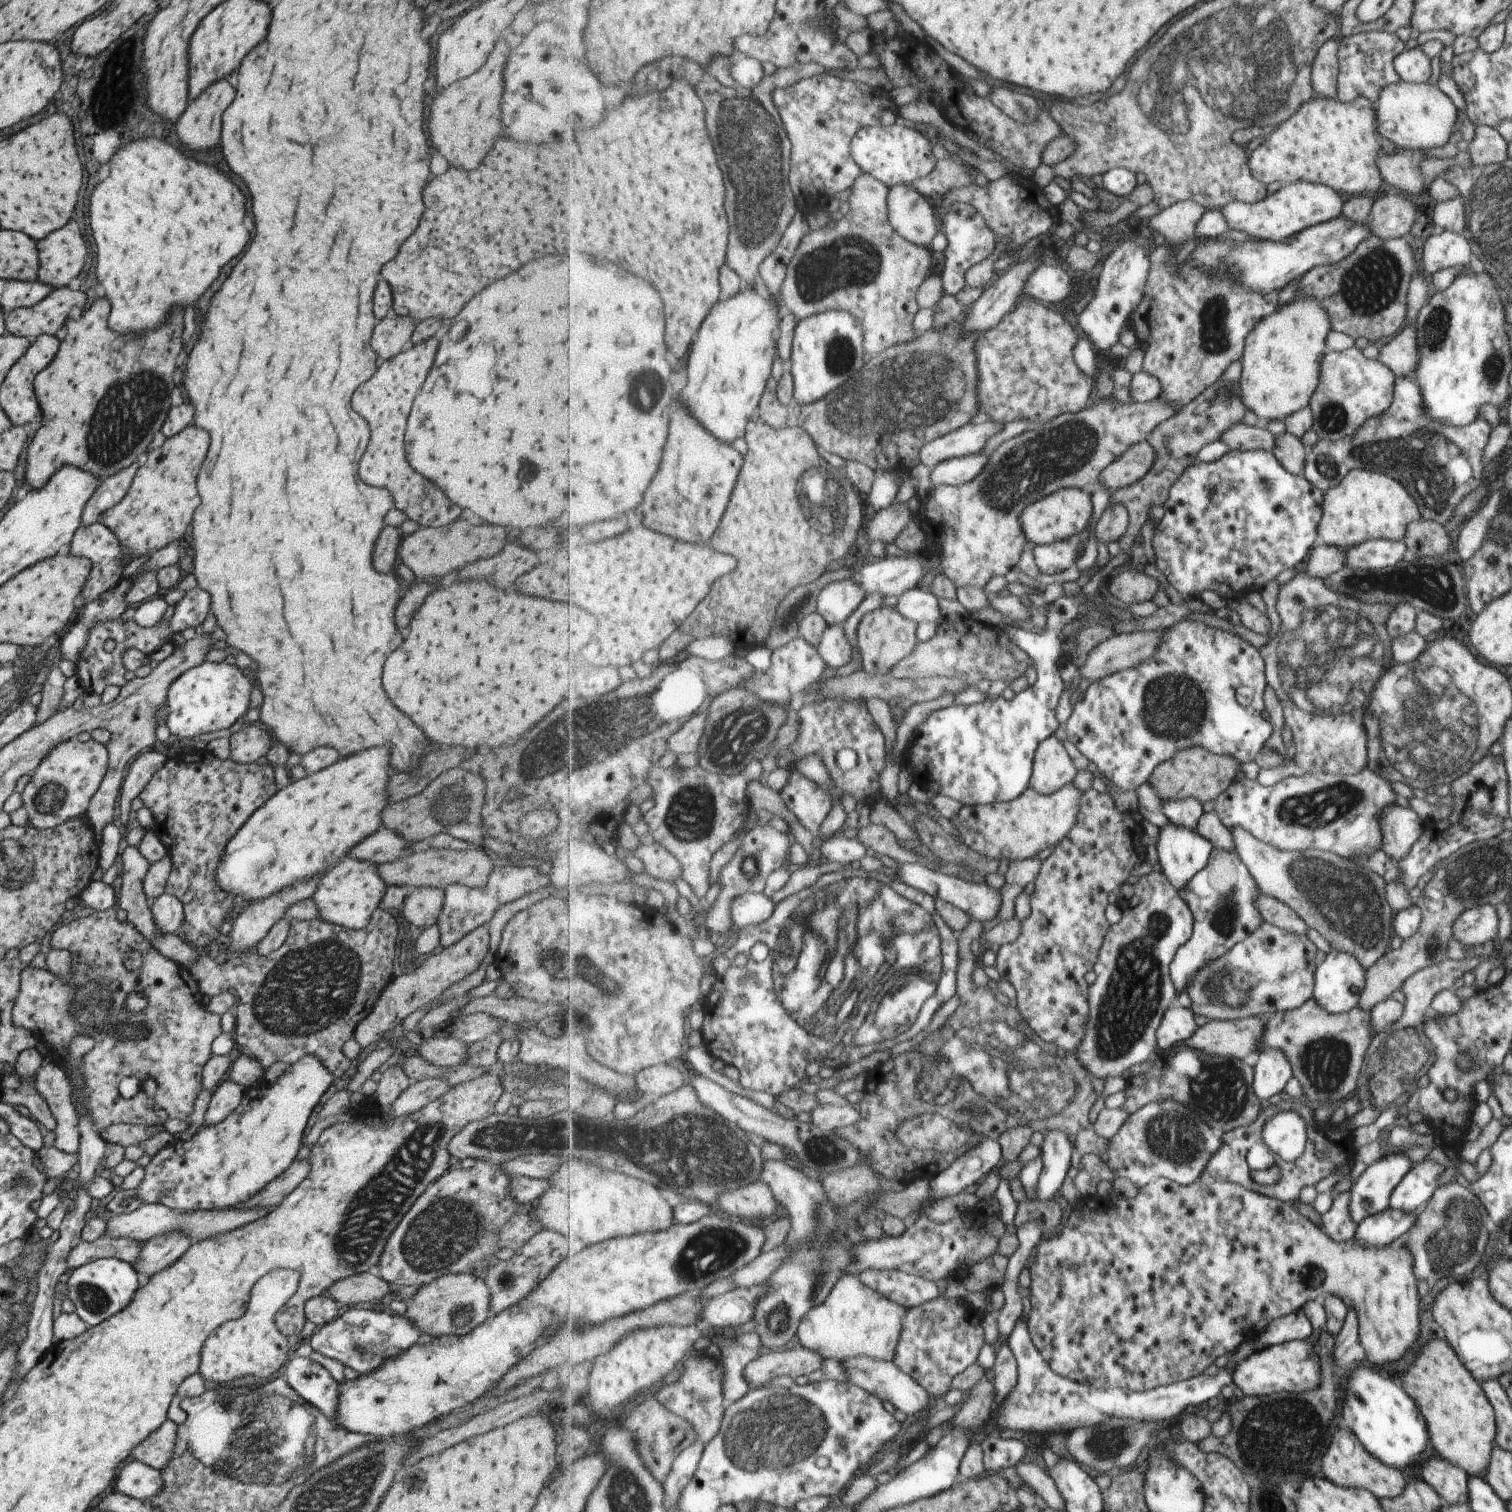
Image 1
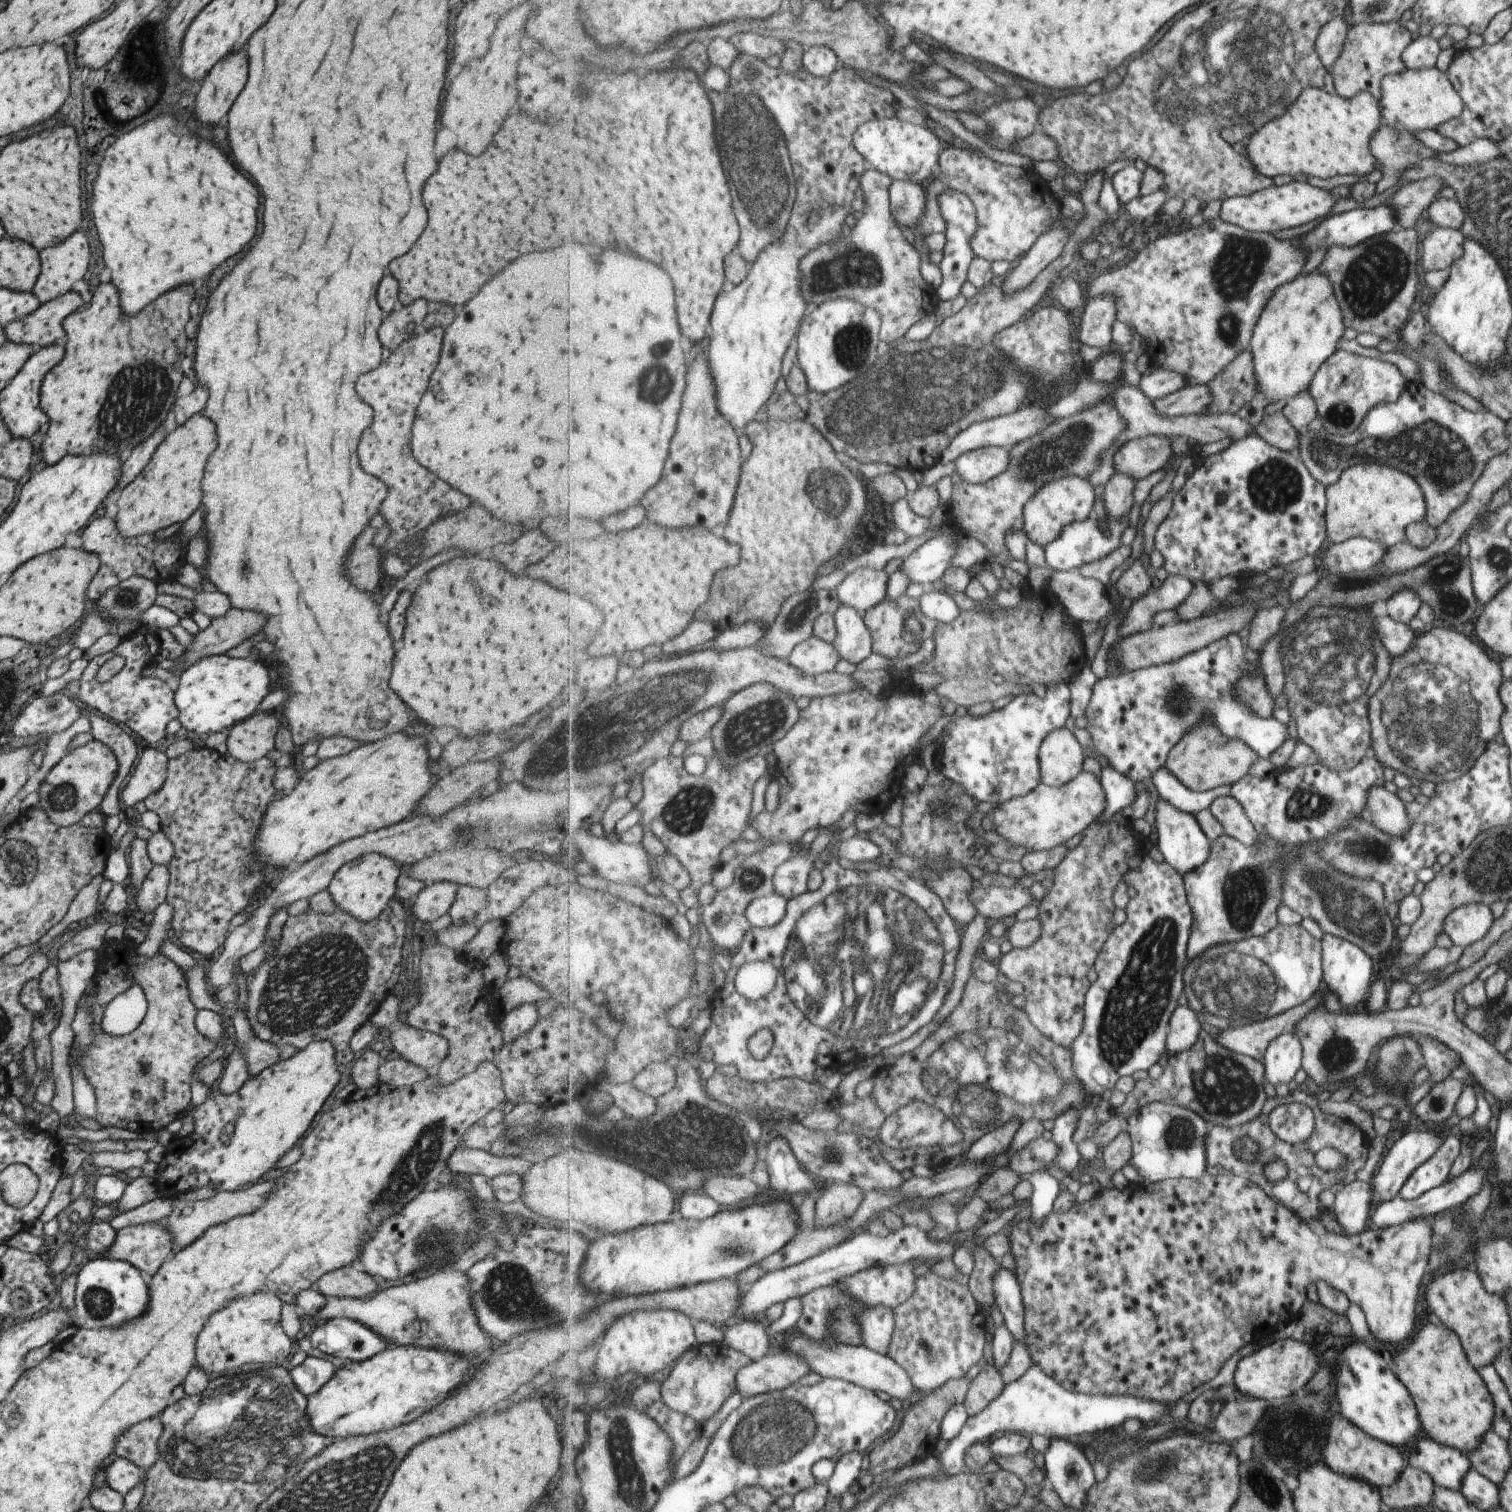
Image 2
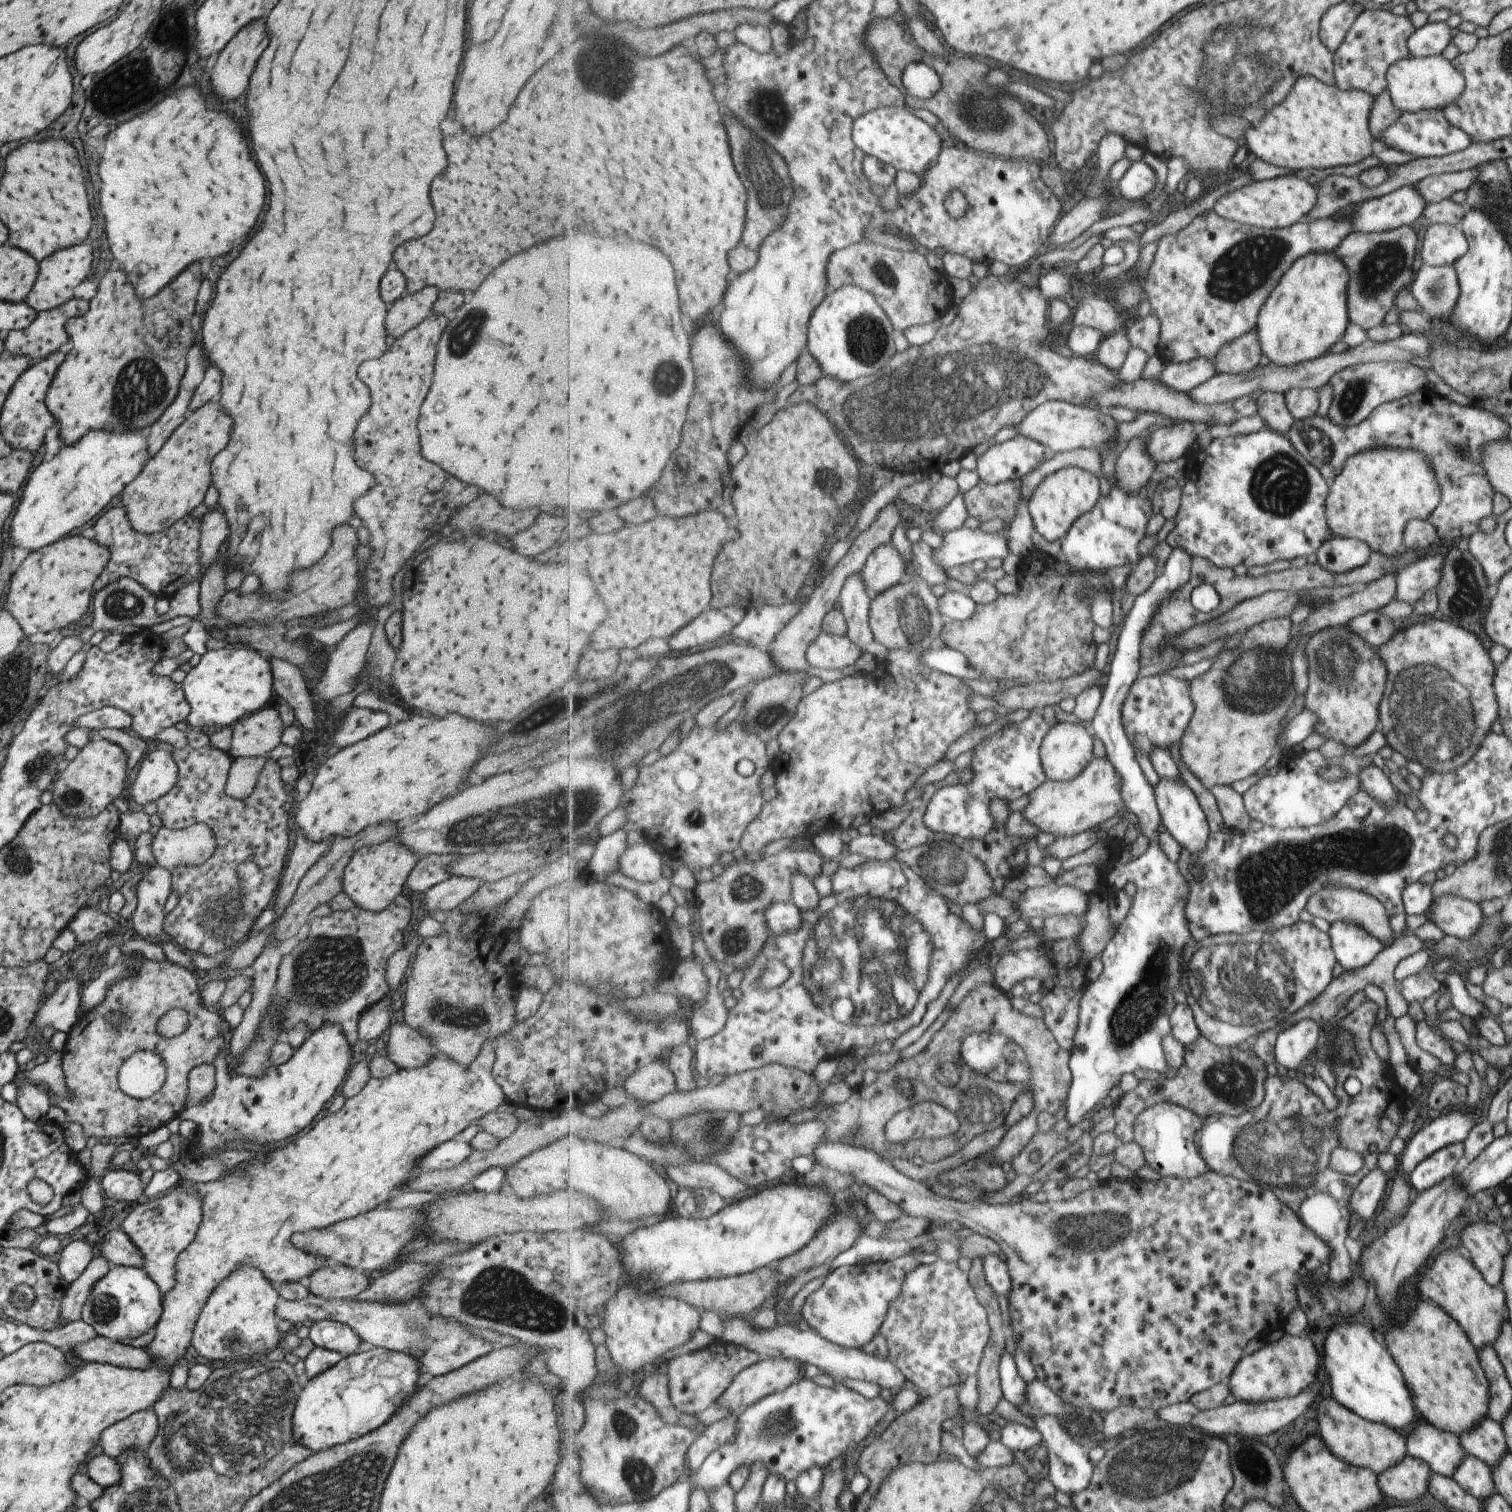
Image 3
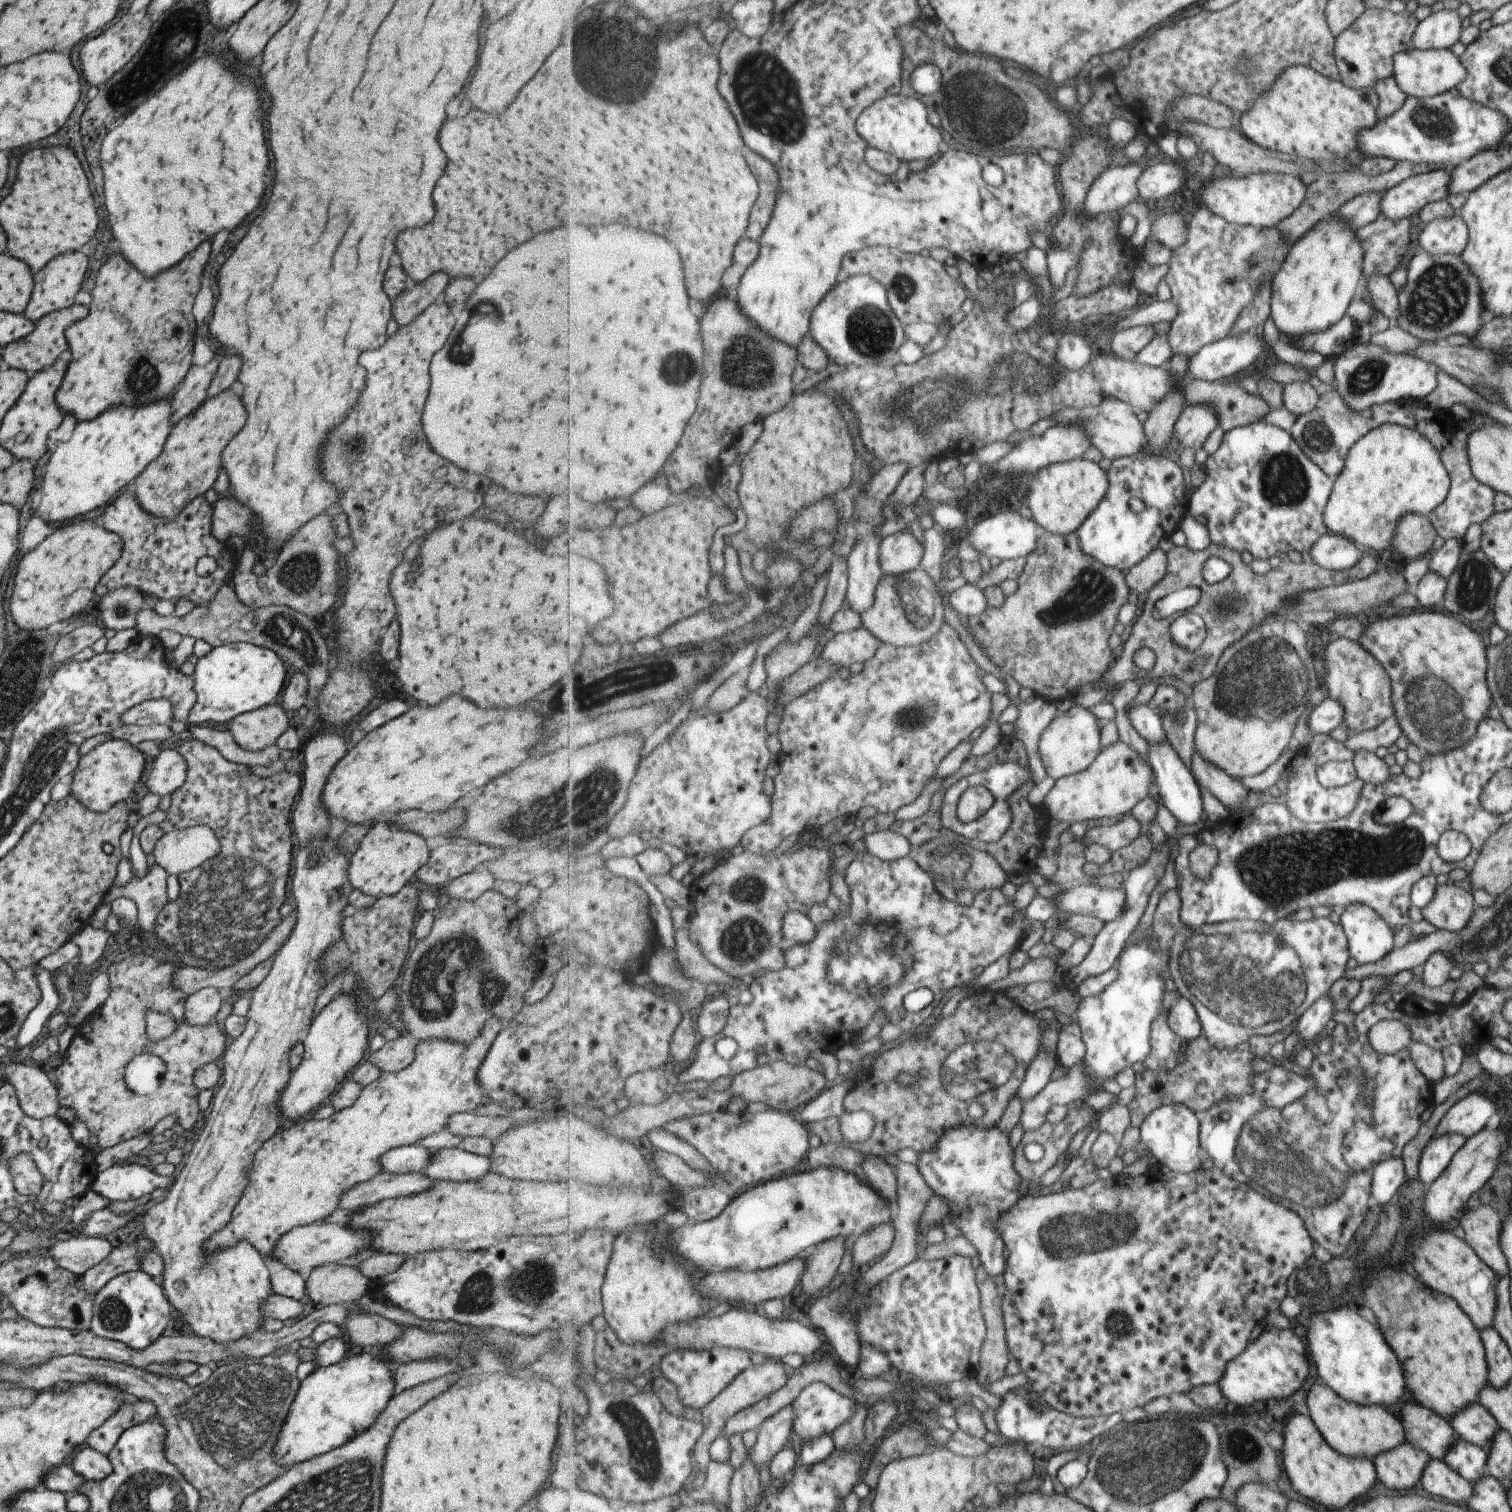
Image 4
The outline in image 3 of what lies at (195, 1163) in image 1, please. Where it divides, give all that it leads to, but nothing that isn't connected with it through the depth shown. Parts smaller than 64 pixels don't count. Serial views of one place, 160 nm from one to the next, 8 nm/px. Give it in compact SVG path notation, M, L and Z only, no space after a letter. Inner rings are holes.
M323 1023L311 1030L286 1063L273 1065L262 1077L254 1079L232 1074L222 1047L213 1062L215 1085L211 1094L201 1103L183 1109L178 1116L180 1120L195 1122L195 1139L199 1137L199 1148L209 1154L226 1142L230 1149L244 1141L257 1144L283 1142L305 1130L327 1100L335 1096L333 1093L349 1068L349 1058L350 1044L335 1023Z

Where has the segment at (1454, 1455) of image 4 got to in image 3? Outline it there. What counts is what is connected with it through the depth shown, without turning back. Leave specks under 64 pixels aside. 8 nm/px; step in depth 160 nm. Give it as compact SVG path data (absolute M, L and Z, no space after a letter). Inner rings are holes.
M1465 1454L1451 1477L1465 1492L1480 1501L1495 1492L1491 1468L1474 1456Z

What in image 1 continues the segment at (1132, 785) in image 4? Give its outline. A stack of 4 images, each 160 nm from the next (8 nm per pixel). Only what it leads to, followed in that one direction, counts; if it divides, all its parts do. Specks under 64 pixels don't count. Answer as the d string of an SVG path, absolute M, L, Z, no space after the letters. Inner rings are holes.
M1067 784L1055 794L1039 794L1037 790L1030 788L1023 792L1016 800L1011 802L1000 802L989 805L964 805L959 816L953 816L950 819L951 824L955 826L958 835L954 838L965 844L971 850L975 850L982 856L991 860L1009 860L1012 862L1021 862L1023 860L1035 858L1039 852L1047 848L1059 845L1068 835L1073 826L1077 823L1077 816L1081 812L1081 798L1083 792L1075 784Z

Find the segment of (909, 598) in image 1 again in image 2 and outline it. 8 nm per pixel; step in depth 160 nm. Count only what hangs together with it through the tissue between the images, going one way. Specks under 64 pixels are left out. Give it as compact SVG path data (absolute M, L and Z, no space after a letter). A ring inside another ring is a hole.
M929 590L920 597L920 601L920 611L938 622L951 624L961 619L963 611L959 603L944 591Z

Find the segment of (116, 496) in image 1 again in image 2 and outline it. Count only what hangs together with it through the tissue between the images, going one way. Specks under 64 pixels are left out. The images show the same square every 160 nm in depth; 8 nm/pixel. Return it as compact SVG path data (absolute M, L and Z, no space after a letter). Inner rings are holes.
M159 426L153 434L151 434L151 438L147 438L145 442L141 442L139 446L135 446L135 450L129 454L129 458L123 462L123 466L121 466L121 484L117 484L116 488L113 490L121 490L125 486L125 484L129 484L143 468L145 468L145 464L149 462L149 458L151 458L151 454L155 452L155 448L157 448L157 444L163 440L163 426Z

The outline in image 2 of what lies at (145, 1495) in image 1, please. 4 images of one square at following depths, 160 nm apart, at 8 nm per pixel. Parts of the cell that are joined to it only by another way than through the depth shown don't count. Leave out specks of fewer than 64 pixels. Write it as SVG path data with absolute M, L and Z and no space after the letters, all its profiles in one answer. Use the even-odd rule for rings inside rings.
M121 1457L115 1458L113 1462L104 1466L103 1470L105 1485L122 1495L138 1482L143 1482L146 1475L144 1470Z

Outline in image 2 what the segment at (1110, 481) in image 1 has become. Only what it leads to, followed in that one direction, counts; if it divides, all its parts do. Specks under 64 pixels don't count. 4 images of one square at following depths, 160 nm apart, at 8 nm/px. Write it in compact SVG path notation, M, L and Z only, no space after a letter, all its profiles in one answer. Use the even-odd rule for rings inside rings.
M1166 436L1140 437L1121 446L1113 462L1116 472L1135 480L1145 479L1162 470L1173 458L1173 444Z

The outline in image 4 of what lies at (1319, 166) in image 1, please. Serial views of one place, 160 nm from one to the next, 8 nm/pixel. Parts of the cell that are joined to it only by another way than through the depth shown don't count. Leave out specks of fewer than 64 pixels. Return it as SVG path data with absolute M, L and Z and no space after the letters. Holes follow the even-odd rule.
M1307 65L1287 67L1253 102L1247 112L1239 117L1240 132L1263 148L1288 155L1297 155L1305 160L1329 160L1344 157L1356 149L1356 134L1363 127L1372 127L1375 122L1377 94L1373 87L1356 89L1348 87L1340 79L1330 79Z

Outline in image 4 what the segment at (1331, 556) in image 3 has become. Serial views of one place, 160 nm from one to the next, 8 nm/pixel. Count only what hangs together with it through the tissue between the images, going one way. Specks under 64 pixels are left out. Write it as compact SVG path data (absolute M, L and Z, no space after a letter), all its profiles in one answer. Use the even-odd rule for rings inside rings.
M1325 533L1309 548L1313 562L1330 571L1347 570L1359 562L1363 549L1345 537Z

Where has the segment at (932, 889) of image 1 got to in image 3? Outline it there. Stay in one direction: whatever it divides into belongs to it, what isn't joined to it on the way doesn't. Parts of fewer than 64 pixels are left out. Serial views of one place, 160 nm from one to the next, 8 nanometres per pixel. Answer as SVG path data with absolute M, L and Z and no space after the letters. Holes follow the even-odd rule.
M1047 884L1044 887L1027 888L1014 905L1021 918L1048 918L1057 915L1085 917L1090 909L1090 893L1075 886Z

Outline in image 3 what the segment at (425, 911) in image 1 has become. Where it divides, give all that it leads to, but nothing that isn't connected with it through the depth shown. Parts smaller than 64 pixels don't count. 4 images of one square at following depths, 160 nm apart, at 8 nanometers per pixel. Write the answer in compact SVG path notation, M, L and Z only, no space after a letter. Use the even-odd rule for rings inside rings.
M451 875L423 892L423 906L427 912L443 910L448 913L469 898L482 884L483 882L476 878Z

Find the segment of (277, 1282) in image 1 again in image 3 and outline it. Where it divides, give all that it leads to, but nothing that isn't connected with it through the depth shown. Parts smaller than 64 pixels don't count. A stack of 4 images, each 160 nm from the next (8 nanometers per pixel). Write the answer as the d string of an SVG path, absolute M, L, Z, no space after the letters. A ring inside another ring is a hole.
M239 1266L207 1295L192 1328L191 1346L199 1356L210 1362L237 1360L240 1356L251 1356L256 1352L270 1352L275 1344L282 1344L277 1334L274 1311L277 1296L278 1292L259 1269Z

